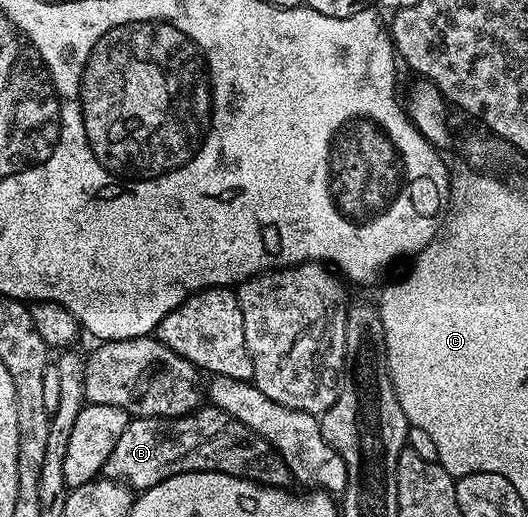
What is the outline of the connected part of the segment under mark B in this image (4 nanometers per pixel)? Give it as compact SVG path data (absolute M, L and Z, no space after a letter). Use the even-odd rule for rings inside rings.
M201 407L181 417L132 417L122 435L118 435L118 441L110 451L102 473L105 478L119 481L136 491L146 491L160 481L183 473L225 473L245 477L258 485L277 487L291 486L294 481L282 455L269 441L262 439L262 435L250 431L246 423L226 415L215 407Z

